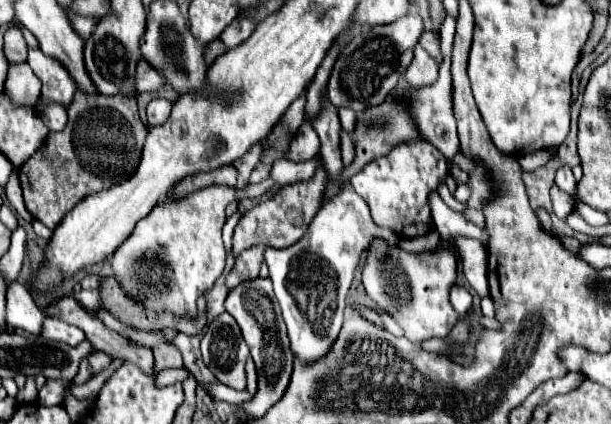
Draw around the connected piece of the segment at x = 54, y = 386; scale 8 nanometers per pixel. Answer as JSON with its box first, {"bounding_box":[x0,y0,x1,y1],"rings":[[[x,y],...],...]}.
{"bounding_box":[39,381,69,407],"rings":[[[47,381],[45,387],[39,391],[39,403],[45,407],[63,405],[67,387],[69,387],[69,383],[65,383],[65,381]]]}

